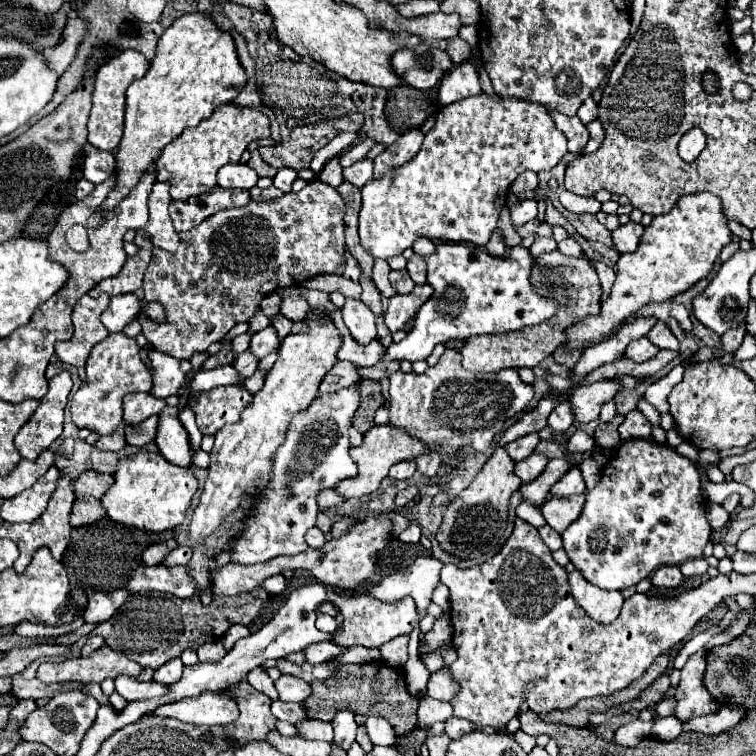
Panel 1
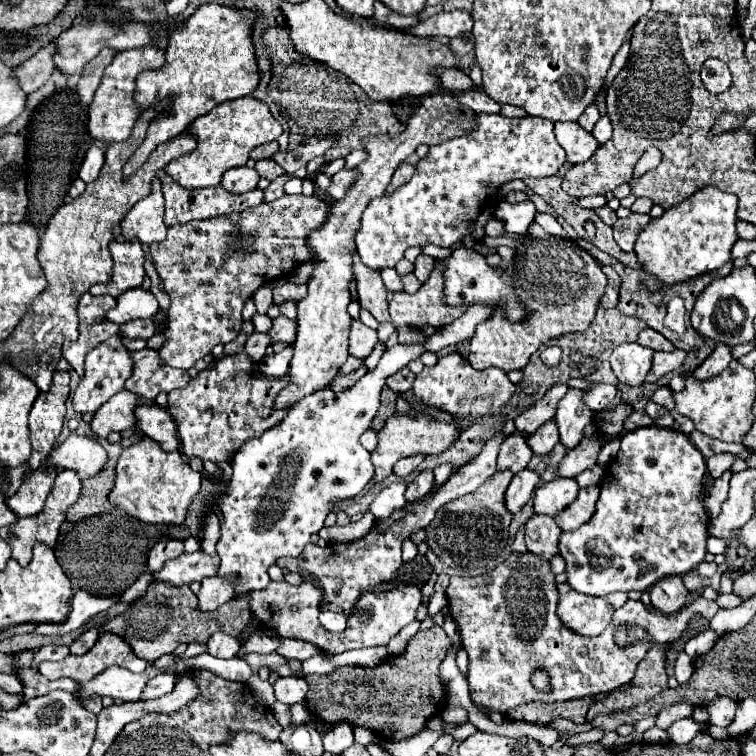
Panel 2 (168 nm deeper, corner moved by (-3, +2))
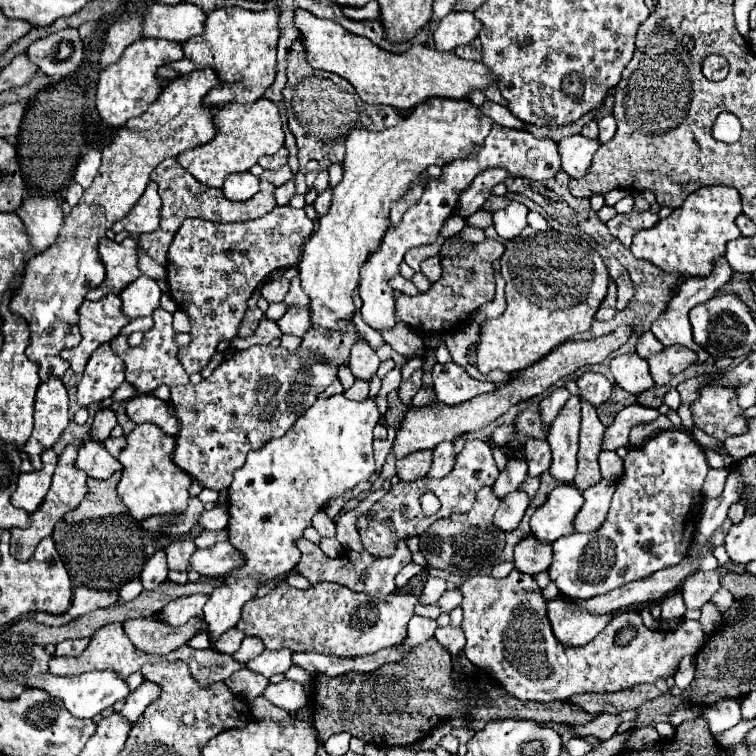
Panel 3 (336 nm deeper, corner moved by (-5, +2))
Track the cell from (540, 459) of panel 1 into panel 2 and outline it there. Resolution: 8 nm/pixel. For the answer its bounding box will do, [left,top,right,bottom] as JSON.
[504,468,540,514]

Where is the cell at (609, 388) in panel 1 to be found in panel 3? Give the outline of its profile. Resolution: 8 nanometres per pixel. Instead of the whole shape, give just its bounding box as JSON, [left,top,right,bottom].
[548,396,580,482]

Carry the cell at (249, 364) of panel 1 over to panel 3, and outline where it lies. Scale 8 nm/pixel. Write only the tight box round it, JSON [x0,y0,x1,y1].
[234,318,282,350]

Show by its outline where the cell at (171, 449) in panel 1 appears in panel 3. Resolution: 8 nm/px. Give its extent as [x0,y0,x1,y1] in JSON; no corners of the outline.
[126,394,178,436]

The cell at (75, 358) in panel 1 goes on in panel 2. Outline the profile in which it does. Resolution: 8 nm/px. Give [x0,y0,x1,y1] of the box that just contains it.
[62,292,120,376]

